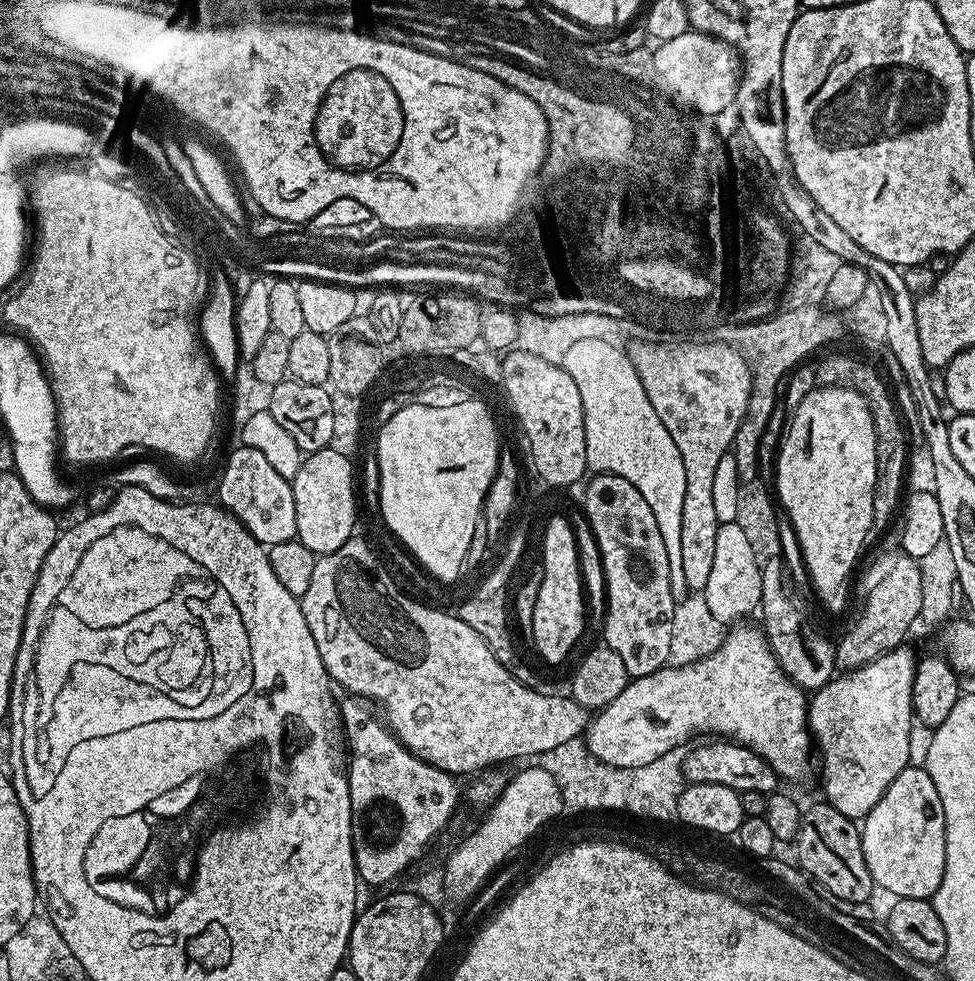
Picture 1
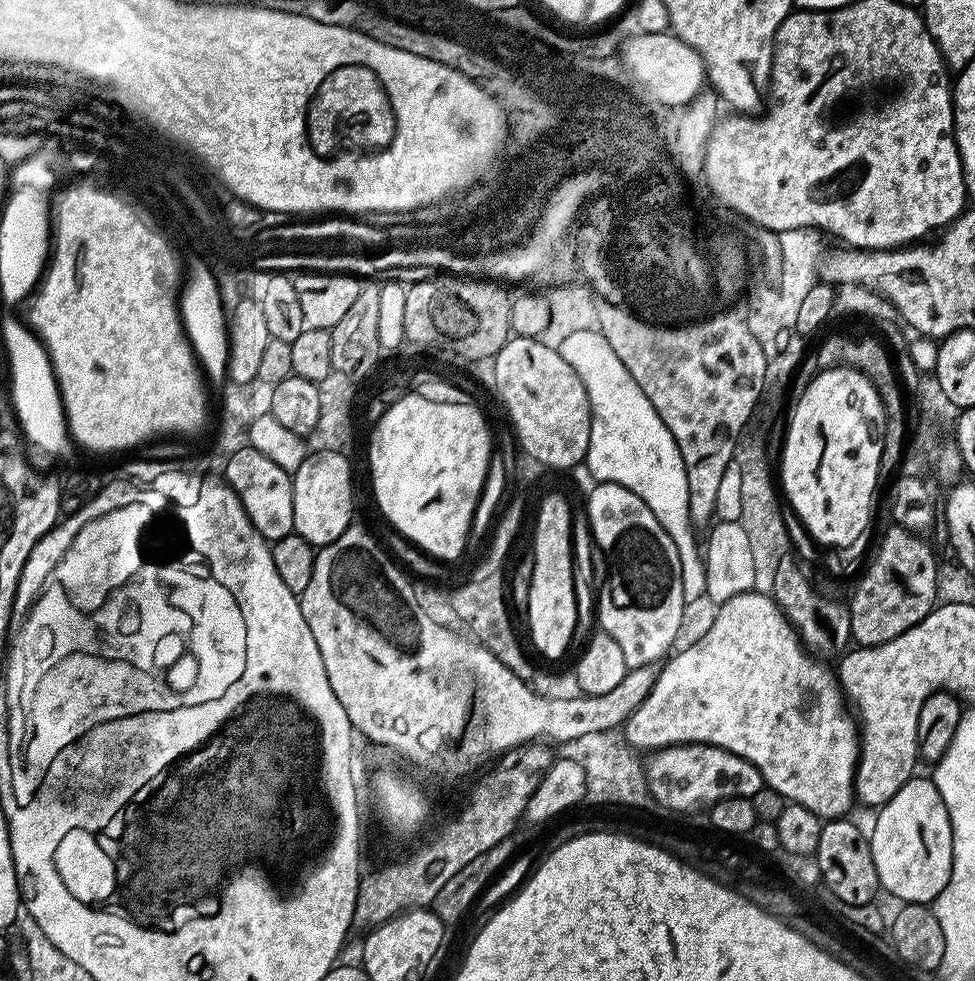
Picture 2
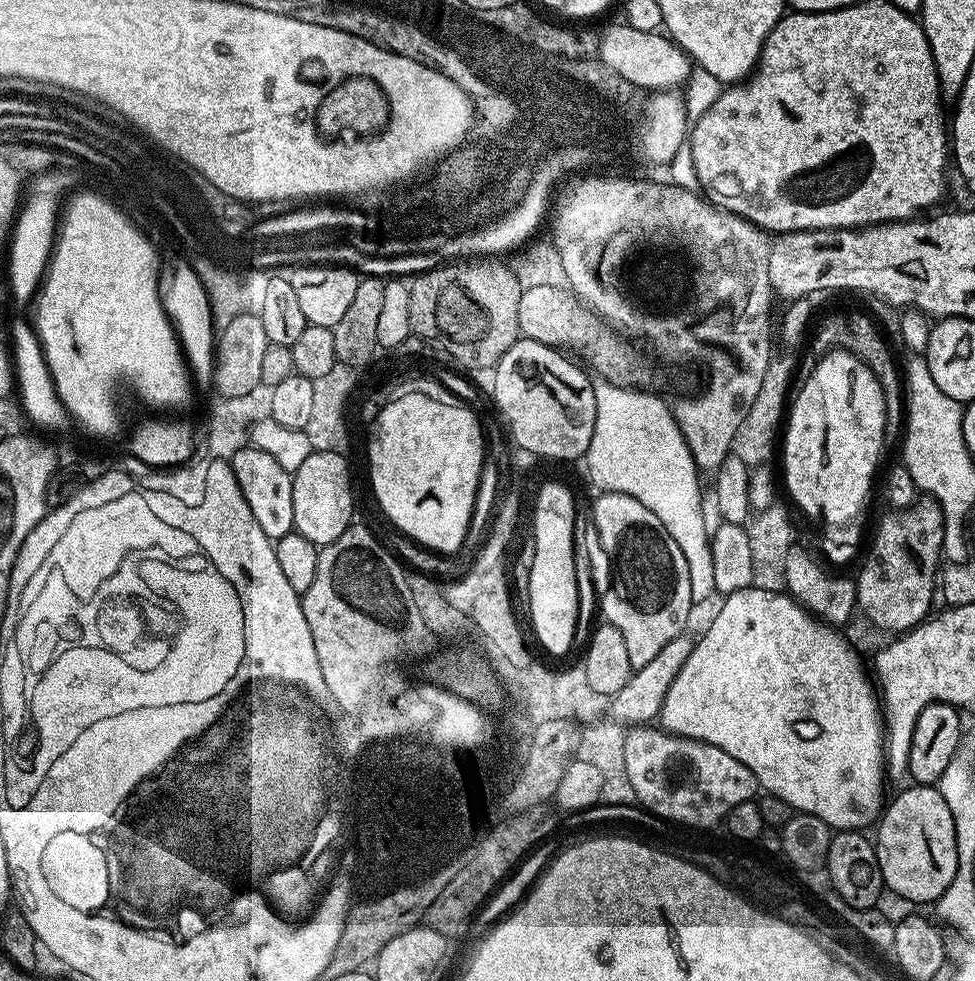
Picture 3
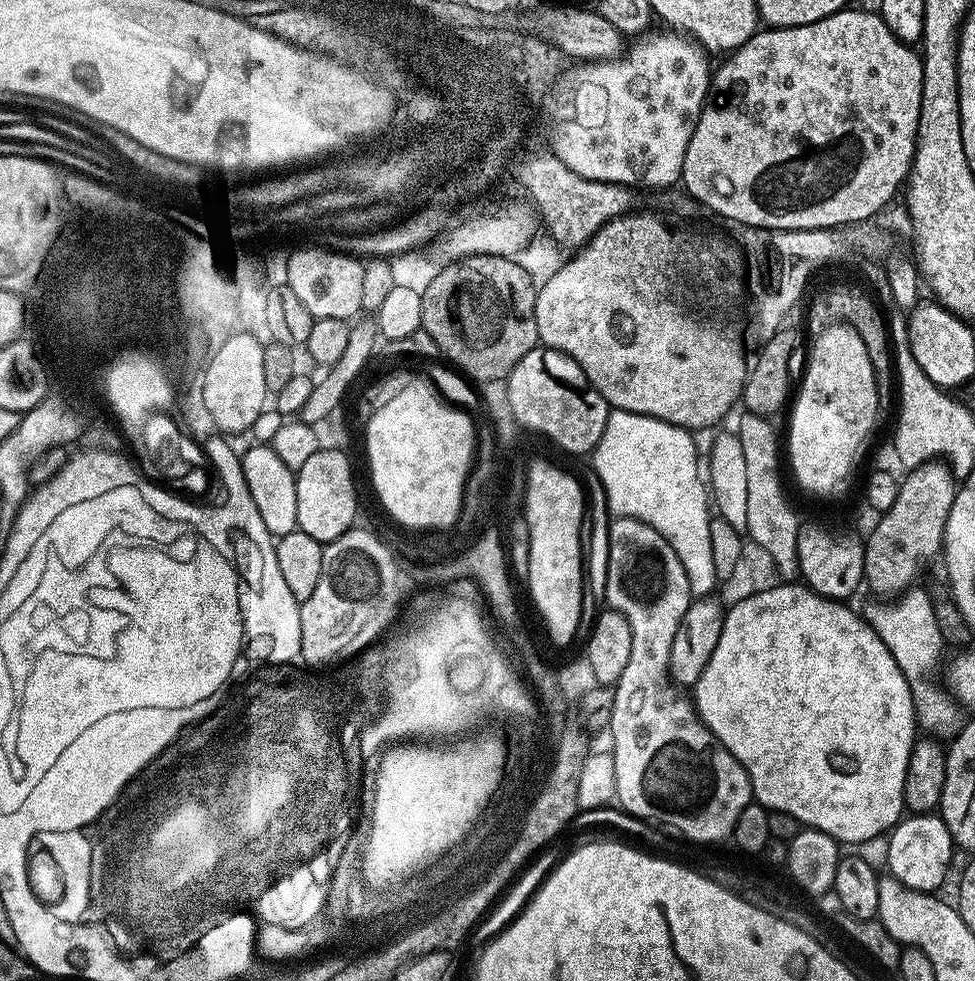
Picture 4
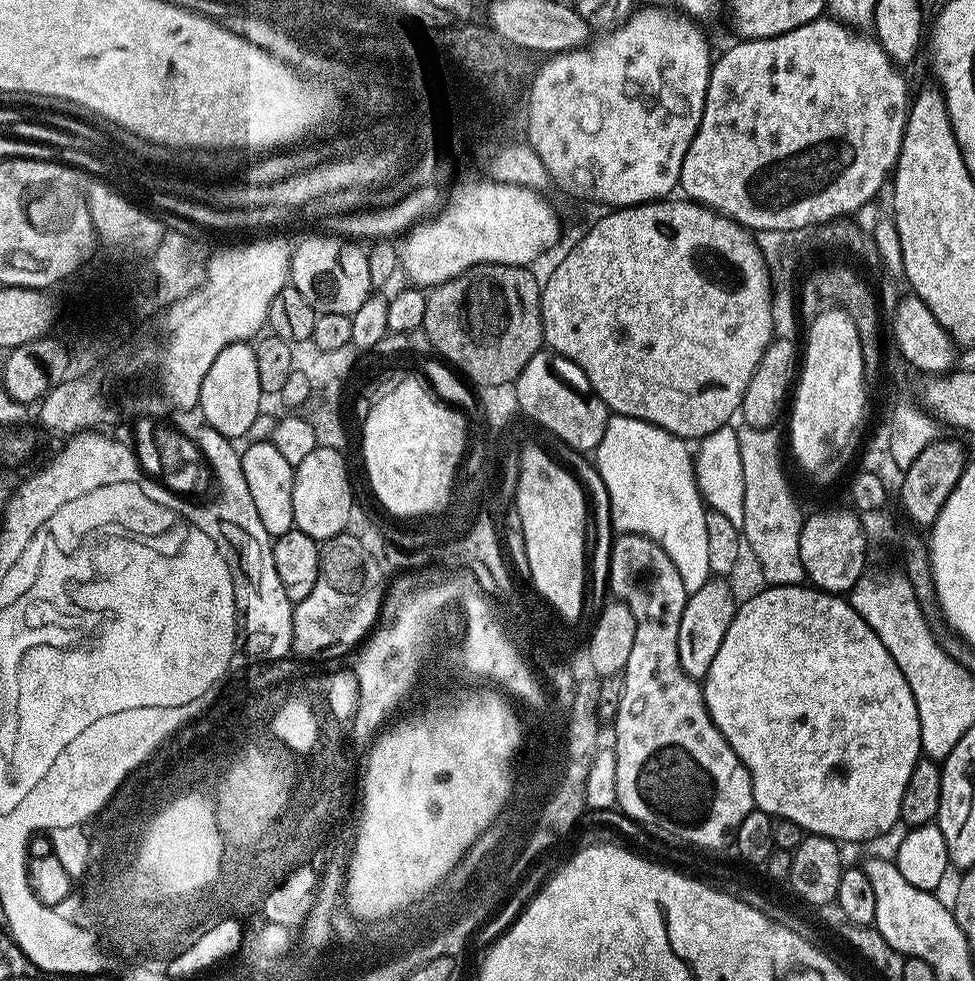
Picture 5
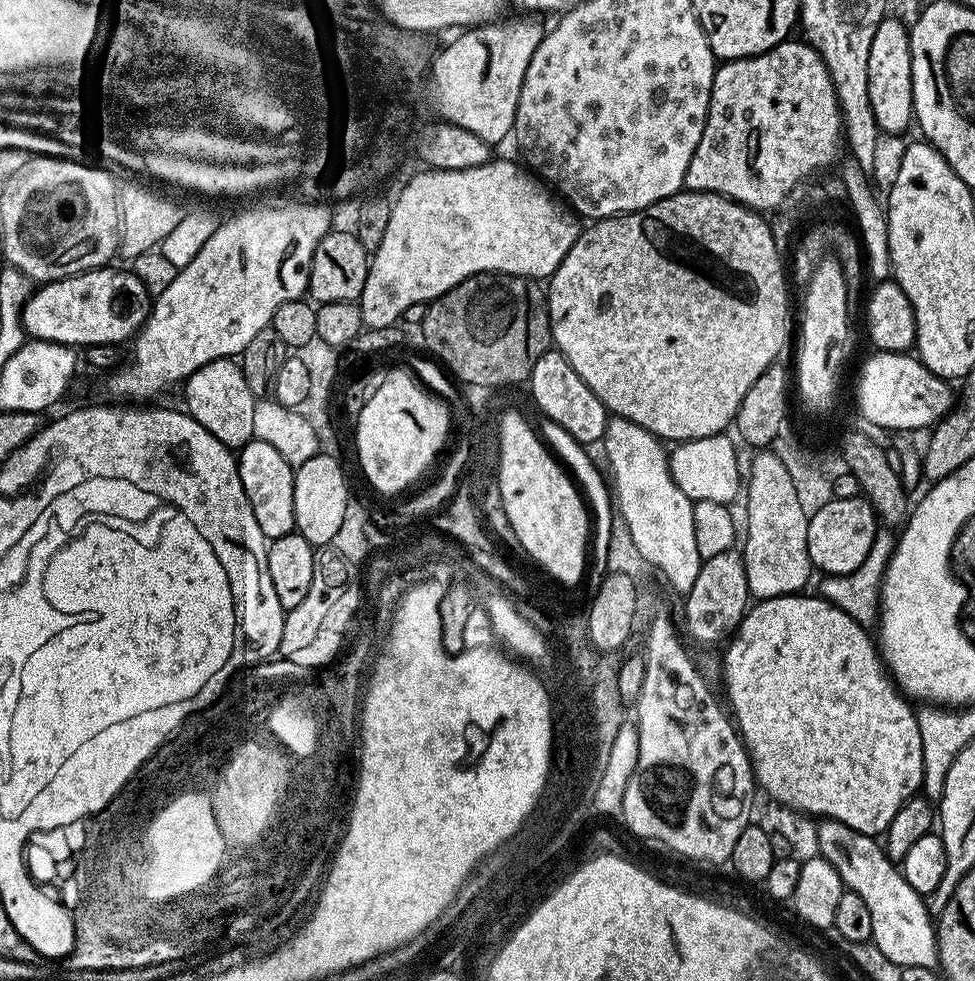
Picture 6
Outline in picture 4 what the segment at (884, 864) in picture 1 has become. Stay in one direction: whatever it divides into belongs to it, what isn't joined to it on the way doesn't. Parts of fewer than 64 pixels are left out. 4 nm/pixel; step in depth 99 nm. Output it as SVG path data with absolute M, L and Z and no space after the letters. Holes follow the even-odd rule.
M912 814L901 819L891 829L888 840L888 869L891 875L901 880L907 888L929 894L948 876L948 863L952 860L954 841L944 821L936 814Z

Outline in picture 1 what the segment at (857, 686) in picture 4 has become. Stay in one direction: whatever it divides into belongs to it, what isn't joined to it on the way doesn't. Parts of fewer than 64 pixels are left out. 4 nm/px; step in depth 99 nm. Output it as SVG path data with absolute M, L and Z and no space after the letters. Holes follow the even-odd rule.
M748 622L741 623L739 626L733 627L731 631L725 635L724 640L718 646L718 650L714 650L709 656L703 656L700 660L695 660L693 664L687 664L681 668L675 666L665 666L649 671L647 674L640 674L637 678L629 679L626 690L622 690L622 694L618 694L618 698L614 698L614 702L610 702L605 708L599 709L591 717L590 723L586 729L586 743L588 752L598 758L602 763L609 764L615 768L633 768L634 766L646 766L646 762L654 762L654 758L662 758L668 752L675 752L687 742L691 736L700 736L703 732L713 732L713 737L727 738L729 741L745 744L750 750L754 750L754 754L758 754L762 758L766 758L766 762L770 762L770 766L774 769L777 777L788 780L804 780L808 776L808 771L814 768L814 760L808 755L813 755L814 741L808 730L808 702L809 697L806 695L805 689L800 688L792 679L784 673L784 667L776 660L776 653L768 645L768 638L764 635L759 627L751 628Z

